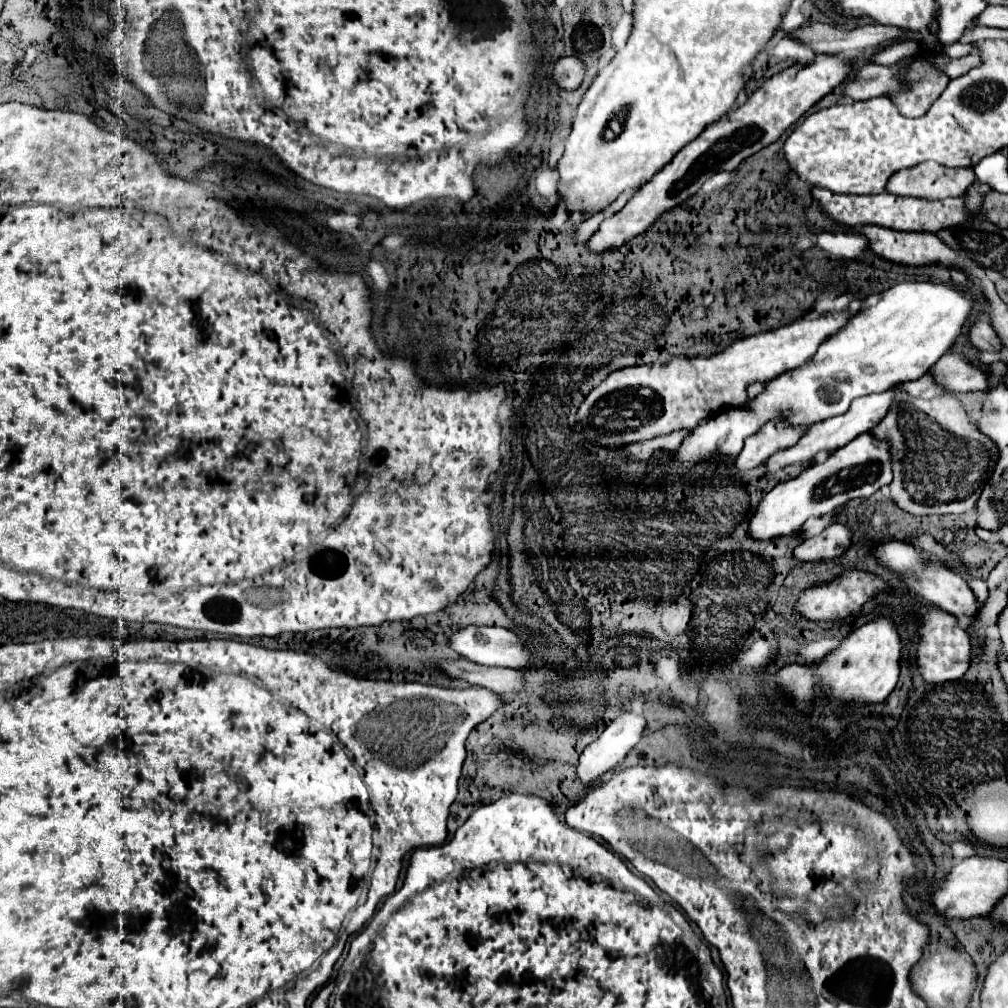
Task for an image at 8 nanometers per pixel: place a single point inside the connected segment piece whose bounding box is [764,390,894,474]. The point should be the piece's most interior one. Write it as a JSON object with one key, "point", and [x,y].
{"point":[829,435]}

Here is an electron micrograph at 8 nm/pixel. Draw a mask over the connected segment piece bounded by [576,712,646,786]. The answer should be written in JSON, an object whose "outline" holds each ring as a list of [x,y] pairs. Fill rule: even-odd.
{"outline":[[[626,712],[612,720],[602,736],[582,752],[576,768],[576,778],[584,786],[592,786],[594,782],[598,782],[602,774],[618,766],[638,744],[644,724],[646,720],[634,712]]]}

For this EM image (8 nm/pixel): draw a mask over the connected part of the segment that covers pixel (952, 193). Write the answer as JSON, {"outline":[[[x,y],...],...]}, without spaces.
{"outline":[[[922,162],[910,170],[900,170],[890,176],[886,192],[894,196],[912,196],[926,200],[960,198],[970,182],[974,182],[972,168],[950,170],[936,162]]]}

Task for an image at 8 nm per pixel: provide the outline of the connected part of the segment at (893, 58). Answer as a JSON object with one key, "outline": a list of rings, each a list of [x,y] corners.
{"outline":[[[900,40],[900,42],[894,42],[890,46],[884,46],[884,48],[876,50],[874,56],[870,58],[870,62],[878,62],[882,66],[892,66],[894,62],[898,62],[902,58],[908,58],[908,56],[914,56],[918,52],[920,52],[918,42],[914,42],[914,40]]]}

